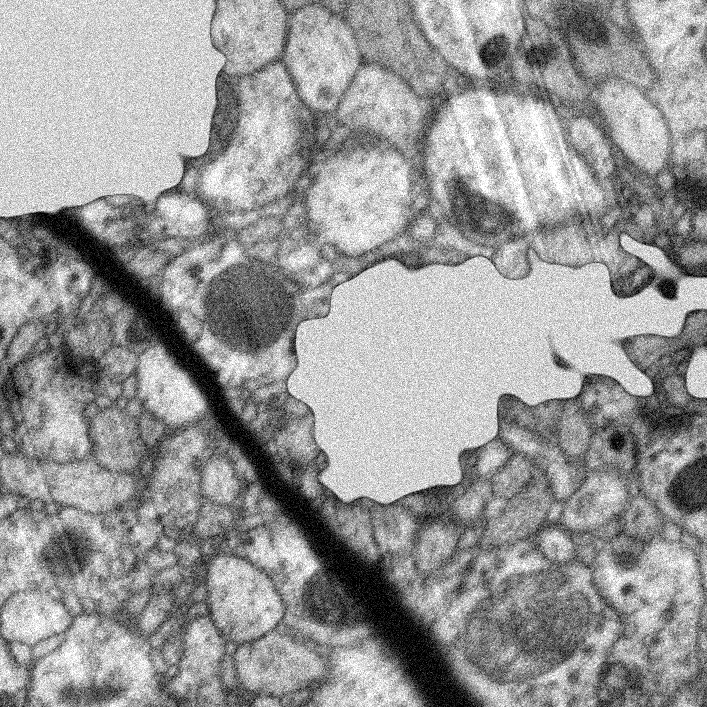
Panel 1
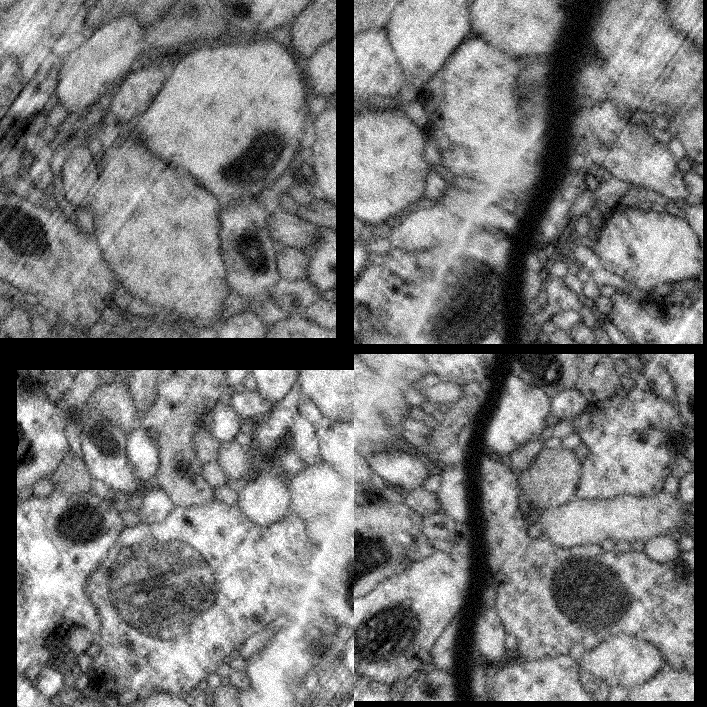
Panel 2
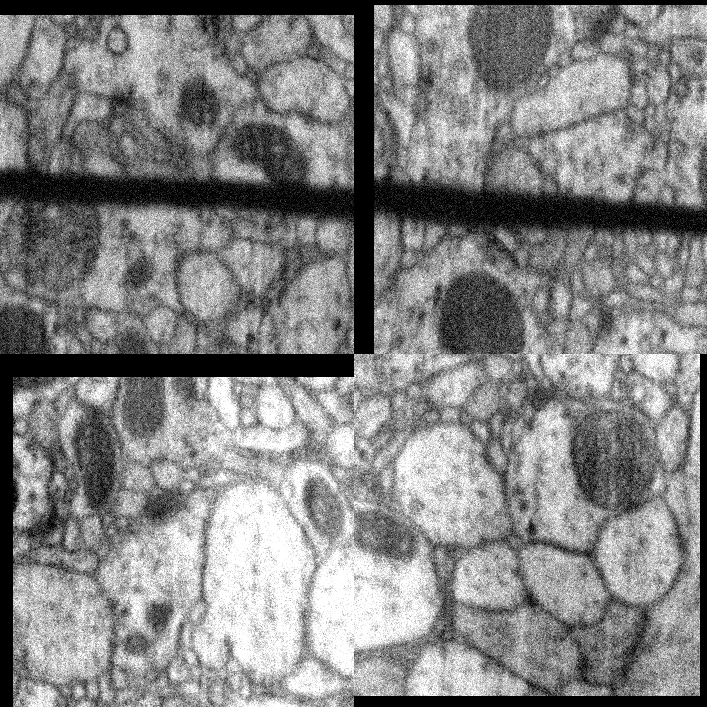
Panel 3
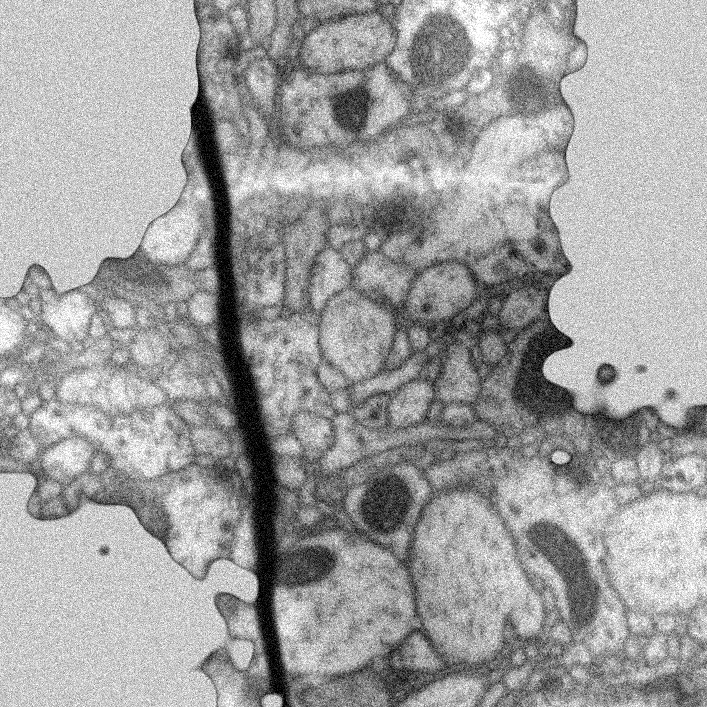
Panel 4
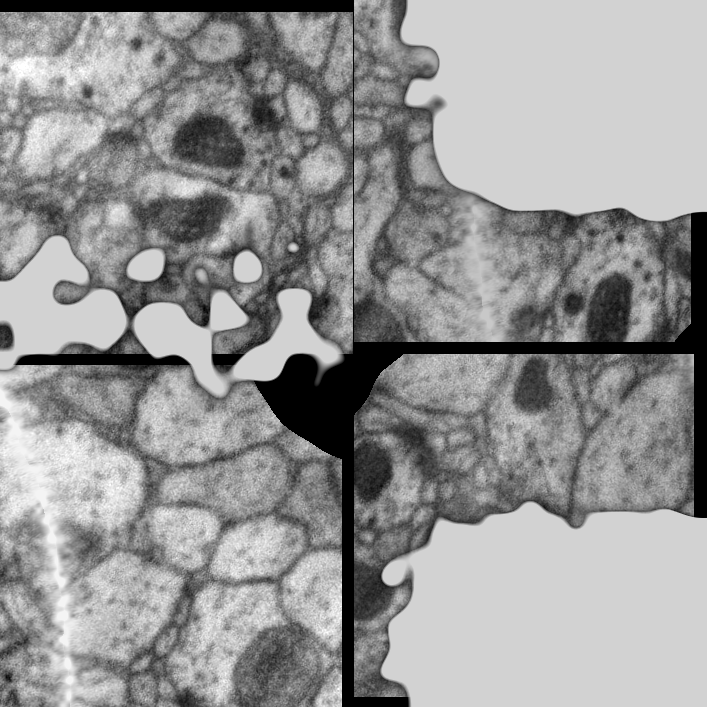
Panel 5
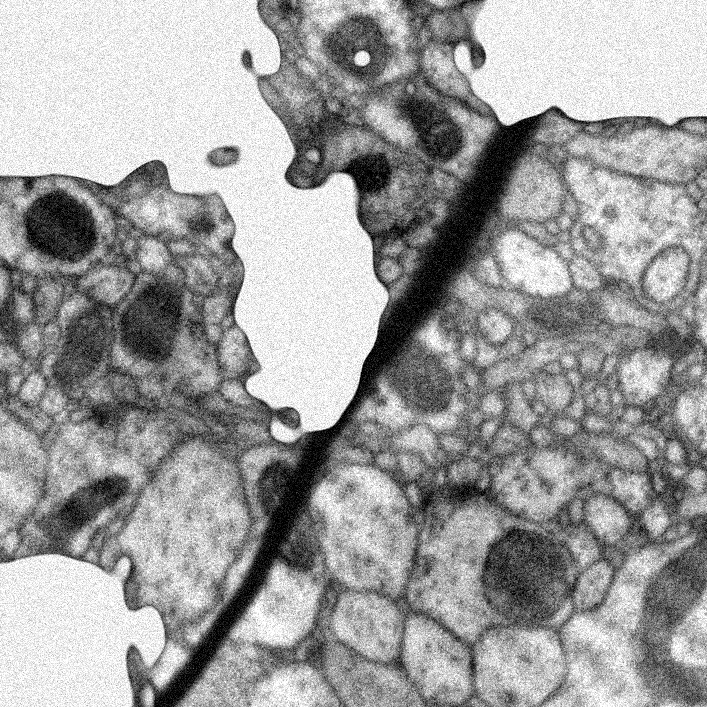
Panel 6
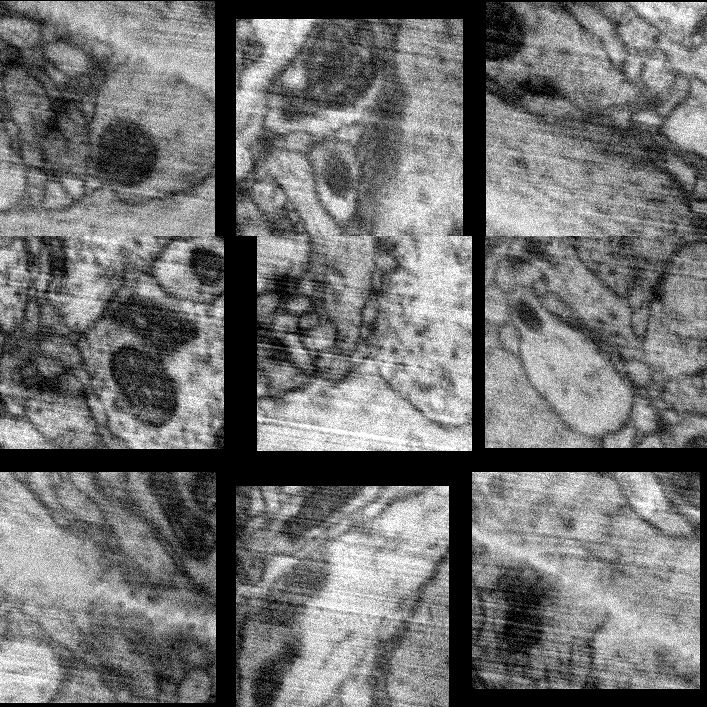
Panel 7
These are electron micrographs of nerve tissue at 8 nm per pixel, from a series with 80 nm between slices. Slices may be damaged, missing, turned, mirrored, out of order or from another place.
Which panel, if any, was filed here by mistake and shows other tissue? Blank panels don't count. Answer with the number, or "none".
7

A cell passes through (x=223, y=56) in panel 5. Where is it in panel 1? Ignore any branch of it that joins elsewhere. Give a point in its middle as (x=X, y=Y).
(x=395, y=529)

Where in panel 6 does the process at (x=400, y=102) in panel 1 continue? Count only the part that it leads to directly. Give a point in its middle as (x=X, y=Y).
(x=370, y=624)

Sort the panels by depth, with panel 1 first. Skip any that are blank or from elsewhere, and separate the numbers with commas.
1, 2, 5, 3, 6, 4

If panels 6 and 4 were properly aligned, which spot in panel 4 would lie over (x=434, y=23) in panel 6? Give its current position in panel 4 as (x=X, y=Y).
(x=381, y=3)

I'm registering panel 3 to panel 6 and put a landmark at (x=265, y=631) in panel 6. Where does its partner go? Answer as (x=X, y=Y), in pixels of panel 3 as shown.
(x=403, y=628)

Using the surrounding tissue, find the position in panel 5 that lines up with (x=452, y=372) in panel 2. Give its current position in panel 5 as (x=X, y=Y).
(x=393, y=53)

